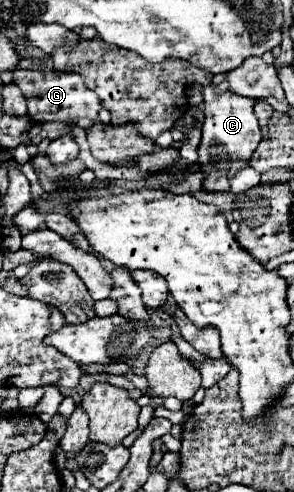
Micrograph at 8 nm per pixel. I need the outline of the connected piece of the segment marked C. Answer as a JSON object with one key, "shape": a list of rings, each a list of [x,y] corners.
{"shape":[[[215,85],[203,87],[205,99],[205,123],[203,123],[203,137],[199,143],[199,171],[205,173],[203,191],[207,193],[229,193],[229,179],[235,177],[241,169],[247,167],[253,151],[261,141],[261,131],[257,117],[253,113],[255,101],[249,97],[235,95],[231,91],[217,95]]]}

